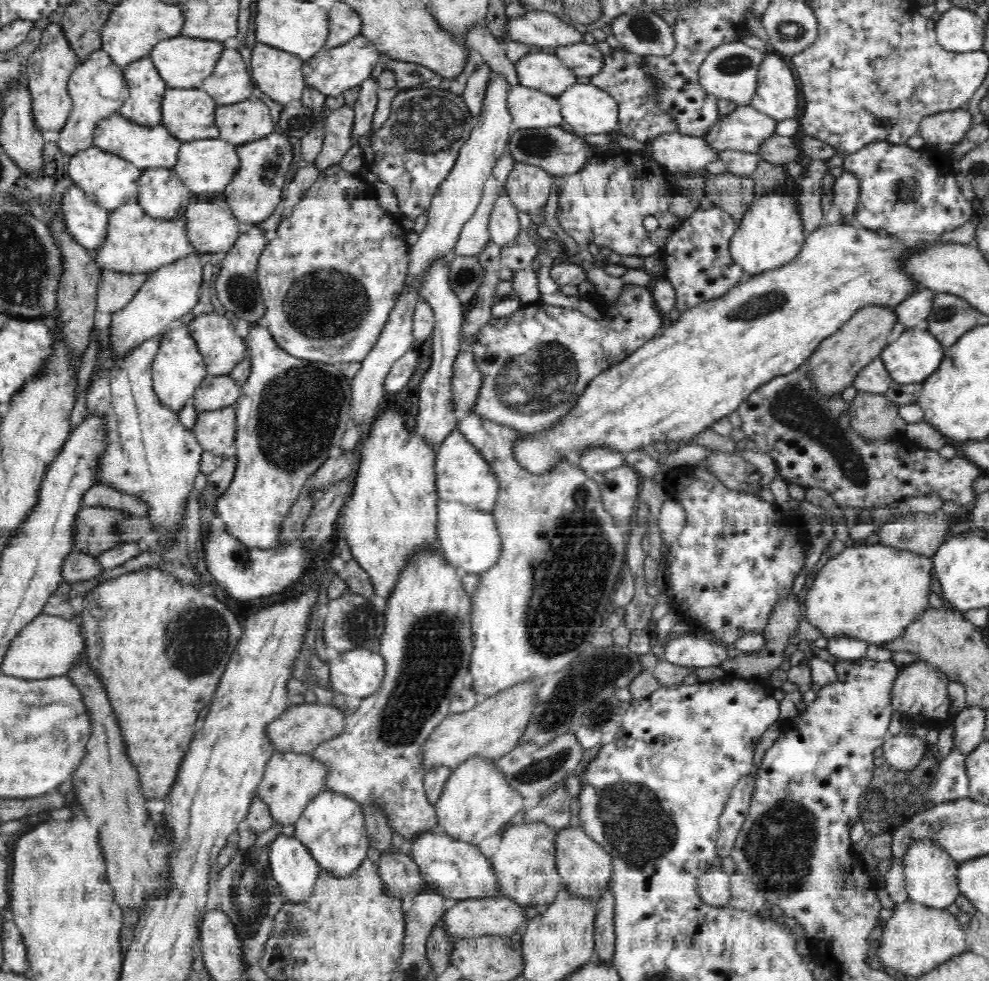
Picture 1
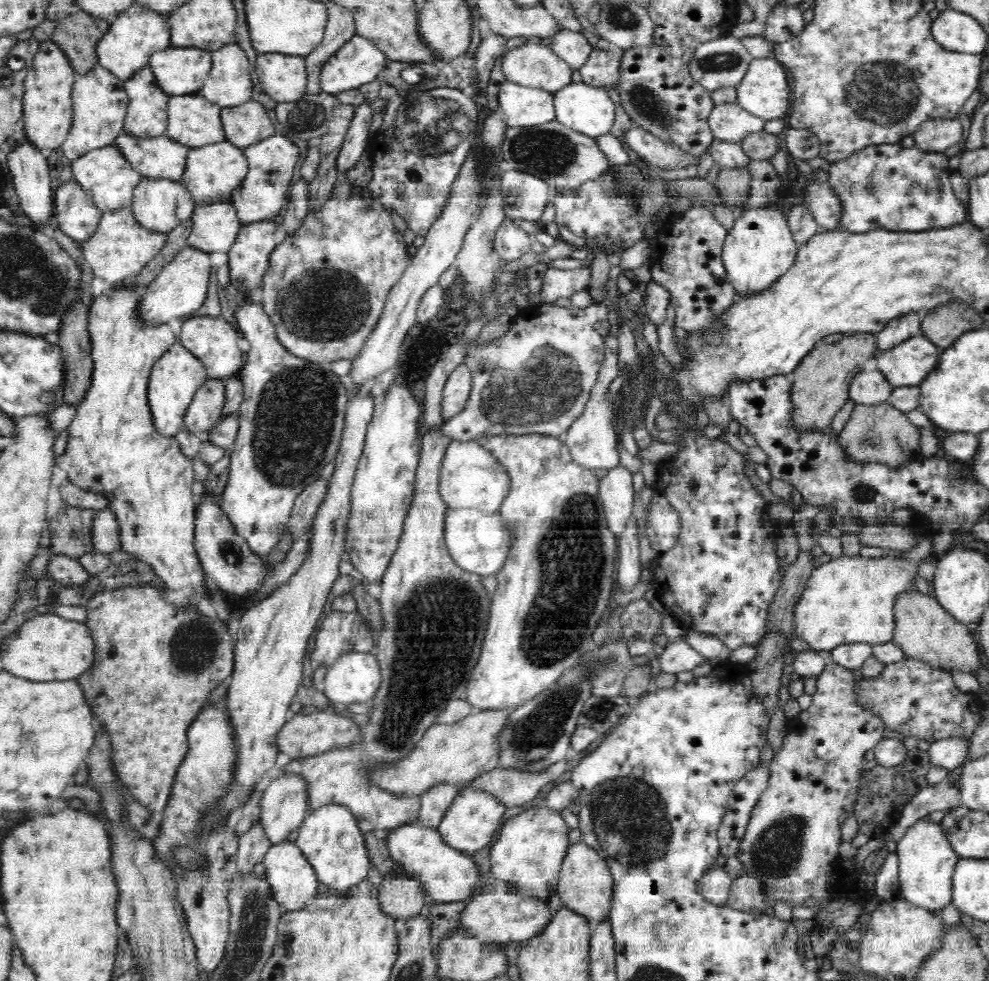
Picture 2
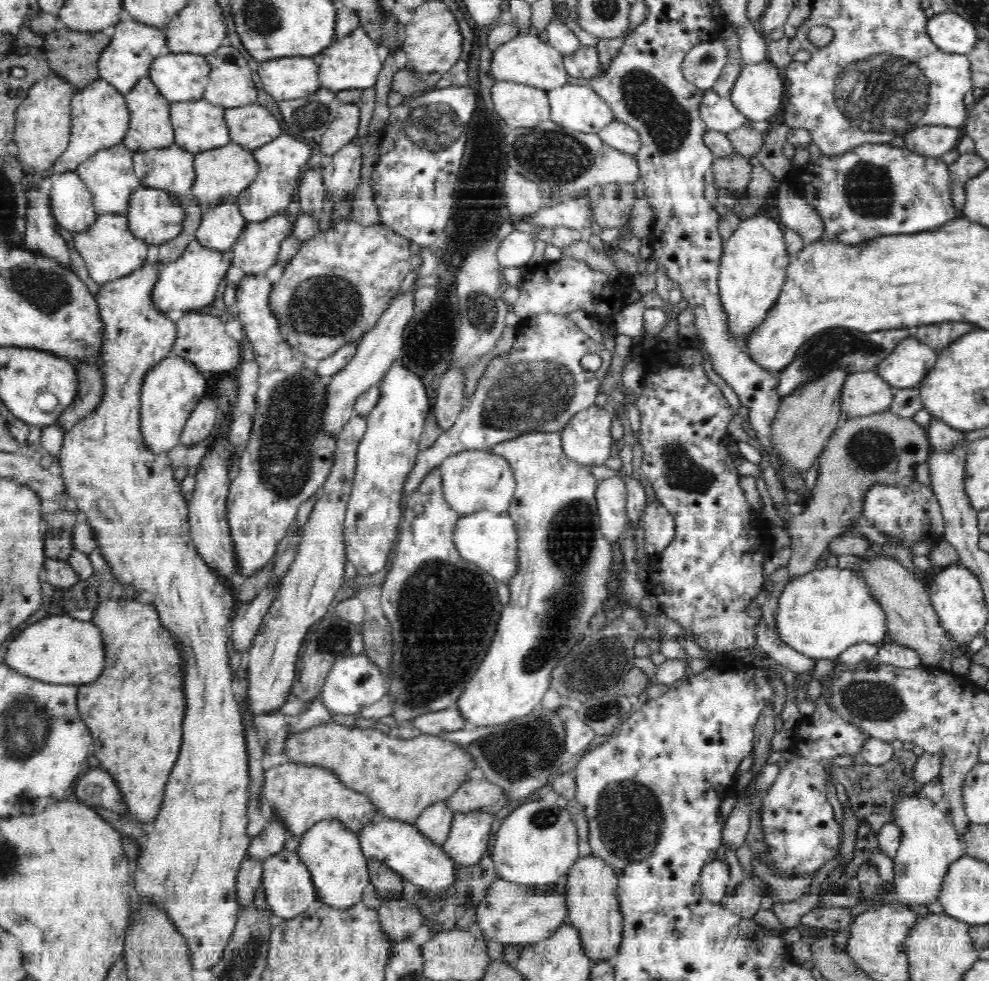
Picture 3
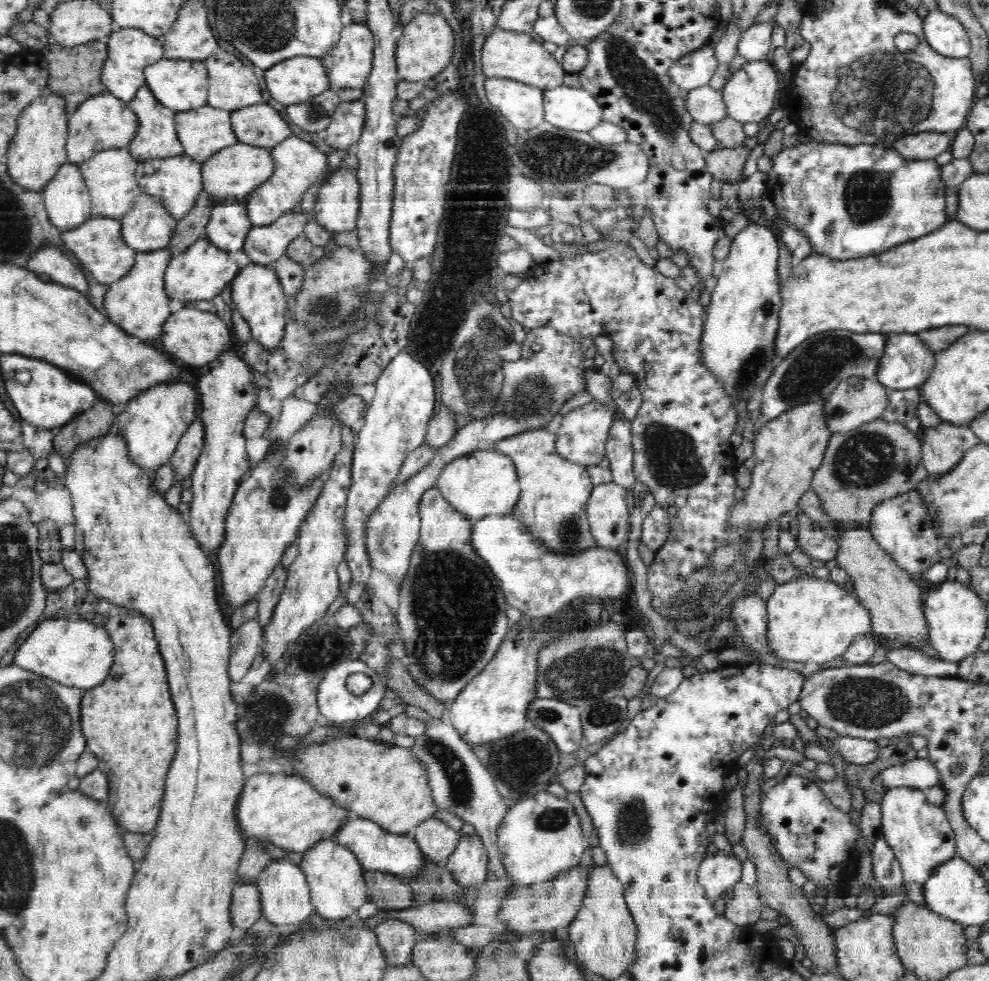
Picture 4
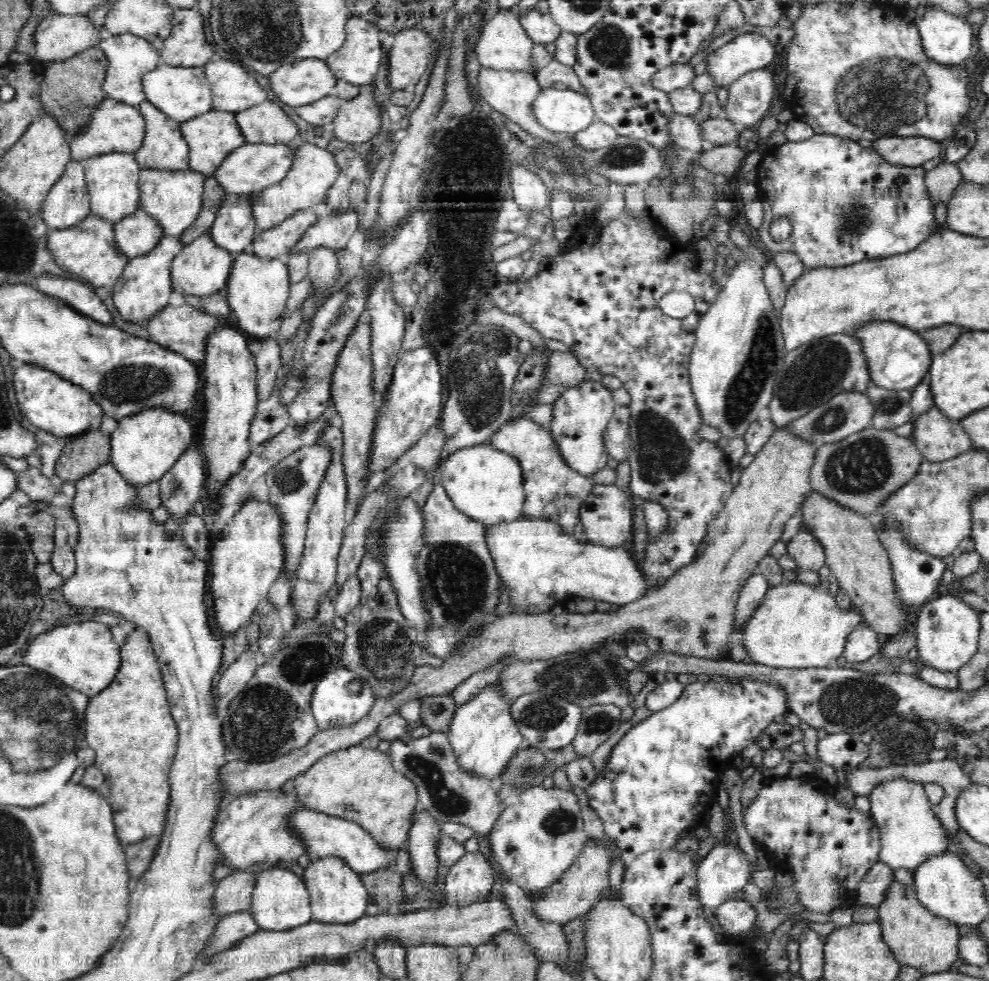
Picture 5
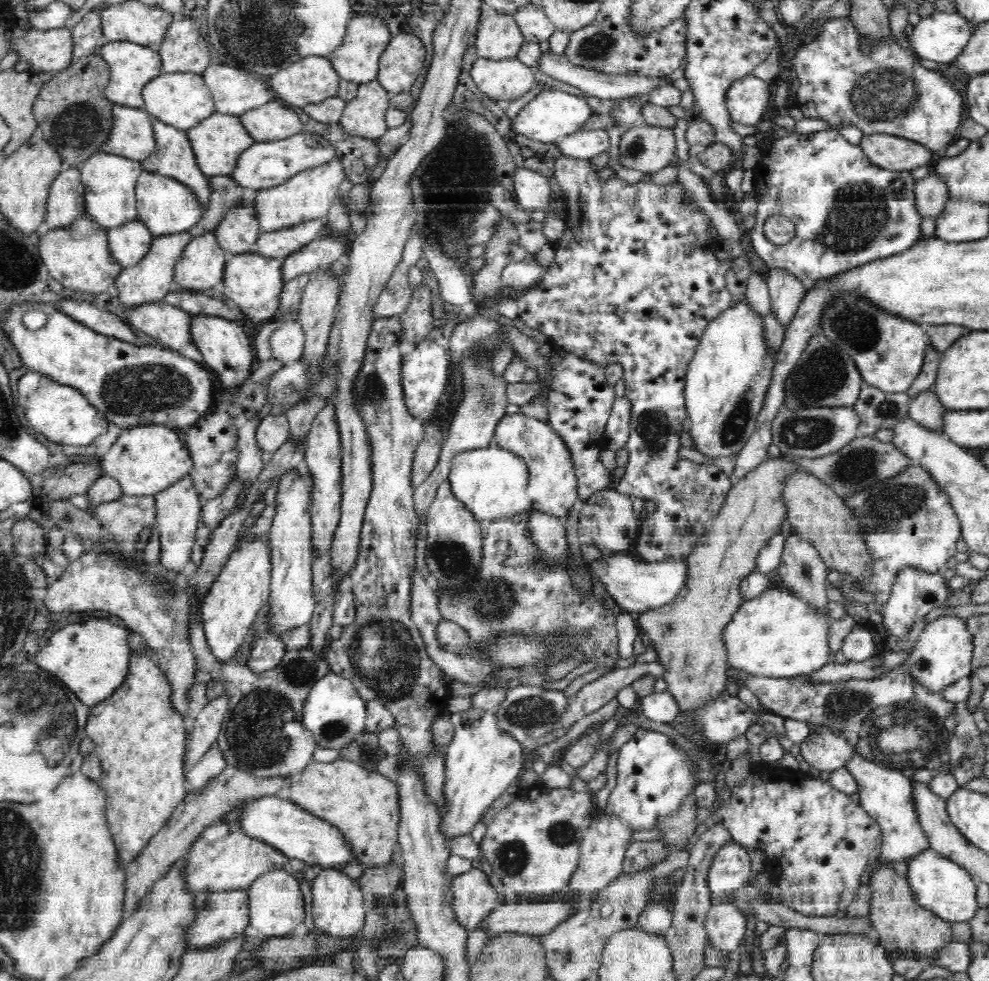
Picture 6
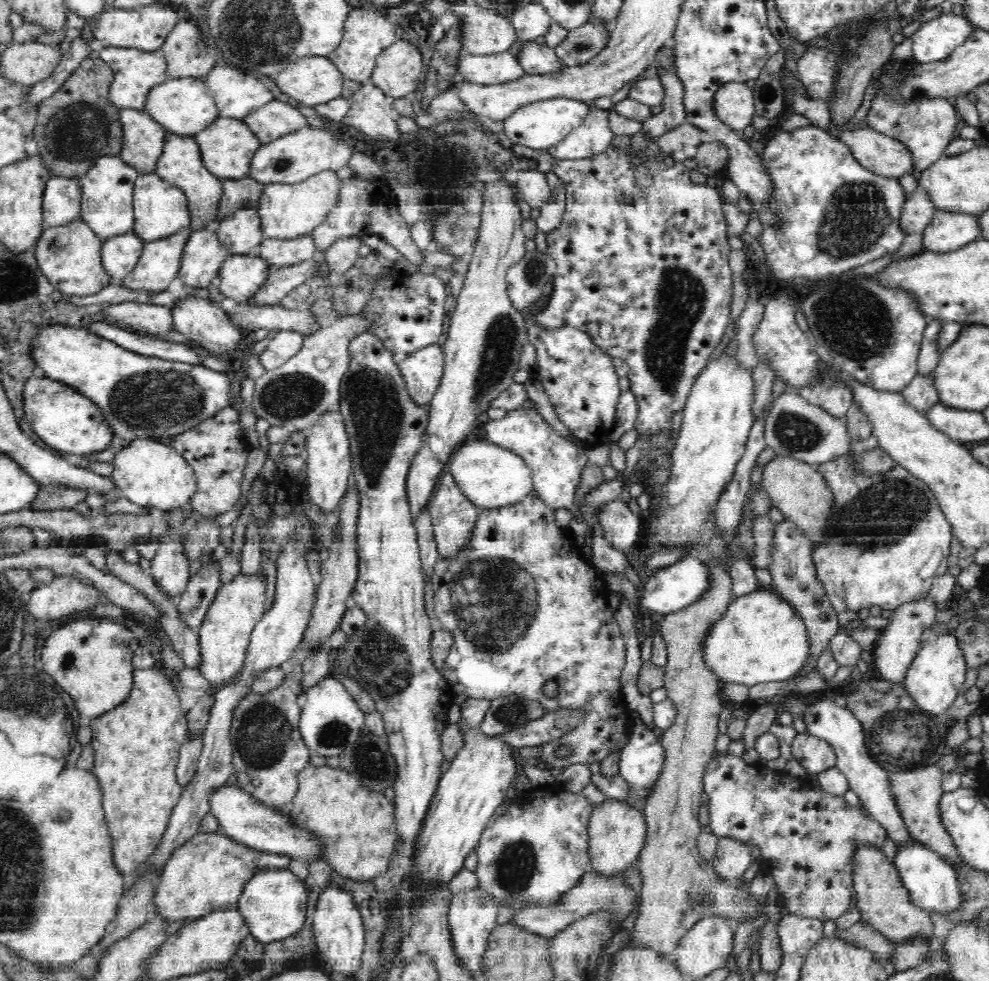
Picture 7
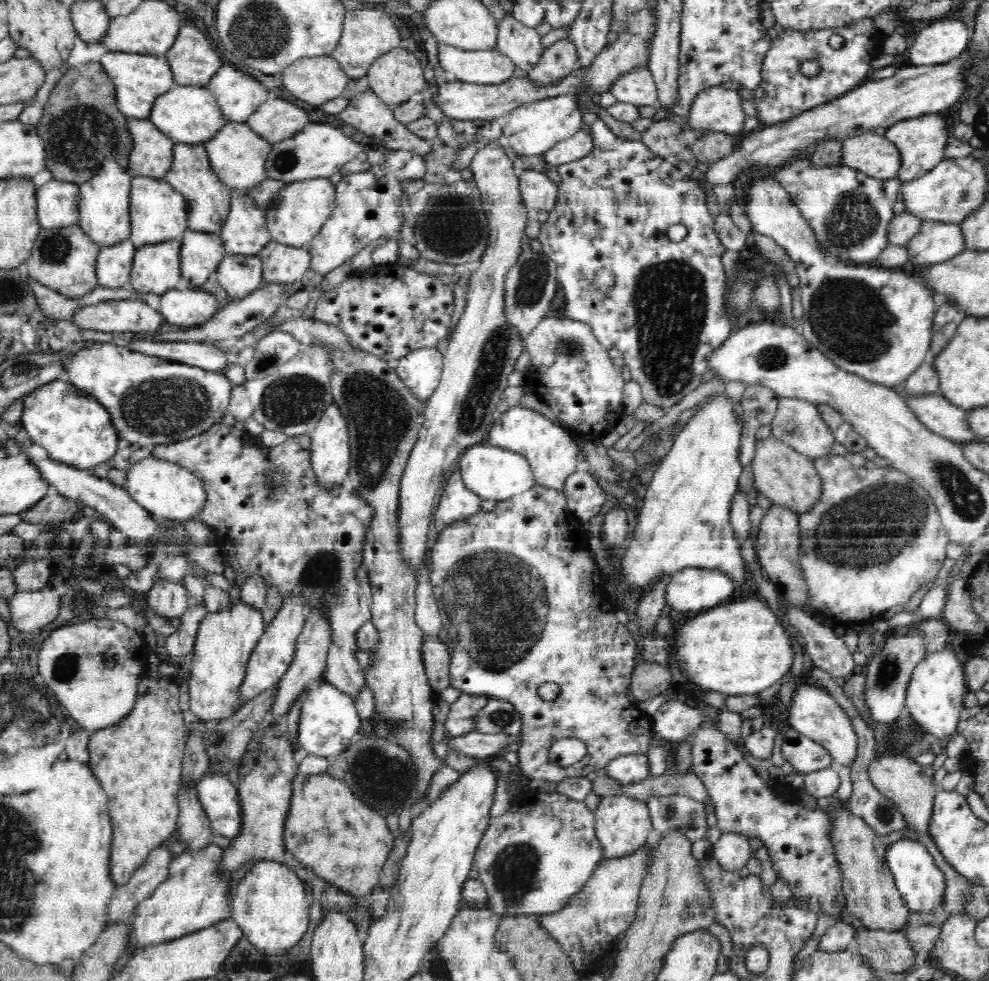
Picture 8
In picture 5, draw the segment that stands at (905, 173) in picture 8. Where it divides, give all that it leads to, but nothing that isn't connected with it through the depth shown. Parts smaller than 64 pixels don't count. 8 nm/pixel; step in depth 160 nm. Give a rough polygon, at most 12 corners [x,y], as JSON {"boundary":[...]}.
{"boundary":[[808,3],[794,120],[852,141],[947,142],[968,74],[907,4]]}

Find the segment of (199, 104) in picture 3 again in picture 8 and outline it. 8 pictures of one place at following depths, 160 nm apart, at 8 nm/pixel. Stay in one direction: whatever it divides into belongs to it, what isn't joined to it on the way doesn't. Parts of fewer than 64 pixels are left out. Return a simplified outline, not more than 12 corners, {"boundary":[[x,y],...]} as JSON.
{"boundary":[[227,121],[203,145],[211,169],[248,195],[267,179],[272,143]]}

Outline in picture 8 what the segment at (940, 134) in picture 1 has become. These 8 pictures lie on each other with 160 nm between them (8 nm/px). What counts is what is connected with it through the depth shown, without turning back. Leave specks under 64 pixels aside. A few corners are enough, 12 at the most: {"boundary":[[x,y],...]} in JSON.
{"boundary":[[864,132],[843,142],[842,162],[874,178],[897,178],[901,152]]}

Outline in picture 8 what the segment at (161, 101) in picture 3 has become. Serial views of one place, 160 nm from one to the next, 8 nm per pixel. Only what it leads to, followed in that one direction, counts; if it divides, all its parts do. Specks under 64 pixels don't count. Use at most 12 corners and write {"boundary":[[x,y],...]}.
{"boundary":[[175,143],[164,180],[185,197],[187,225],[219,232],[232,190],[203,144]]}

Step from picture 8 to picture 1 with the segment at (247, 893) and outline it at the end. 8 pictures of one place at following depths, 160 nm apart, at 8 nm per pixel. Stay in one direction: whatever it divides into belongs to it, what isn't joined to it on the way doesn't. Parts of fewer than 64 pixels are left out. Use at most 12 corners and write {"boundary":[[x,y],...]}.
{"boundary":[[295,836],[270,845],[286,902],[310,898],[320,865]]}

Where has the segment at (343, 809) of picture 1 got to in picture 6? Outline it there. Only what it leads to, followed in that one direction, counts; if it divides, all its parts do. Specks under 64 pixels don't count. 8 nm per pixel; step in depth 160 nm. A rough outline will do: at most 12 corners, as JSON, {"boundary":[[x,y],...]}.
{"boundary":[[326,867],[310,885],[313,923],[360,934],[369,908],[357,879]]}

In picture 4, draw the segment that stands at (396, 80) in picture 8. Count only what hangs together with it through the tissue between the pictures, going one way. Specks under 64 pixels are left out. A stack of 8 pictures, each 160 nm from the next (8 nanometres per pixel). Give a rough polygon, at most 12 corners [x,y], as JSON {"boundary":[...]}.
{"boundary":[[441,14],[415,15],[395,50],[400,81],[450,64],[455,38]]}

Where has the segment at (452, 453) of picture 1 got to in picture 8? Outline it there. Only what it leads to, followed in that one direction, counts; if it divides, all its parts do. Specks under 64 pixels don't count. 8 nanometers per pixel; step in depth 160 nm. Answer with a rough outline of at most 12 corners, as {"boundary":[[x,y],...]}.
{"boundary":[[469,446],[456,468],[482,500],[503,501],[536,481],[521,454]]}

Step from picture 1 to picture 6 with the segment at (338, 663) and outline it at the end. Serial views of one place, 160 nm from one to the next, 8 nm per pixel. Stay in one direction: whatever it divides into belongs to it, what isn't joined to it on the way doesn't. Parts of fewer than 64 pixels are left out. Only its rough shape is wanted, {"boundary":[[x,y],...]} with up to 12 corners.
{"boundary":[[331,672],[315,682],[301,723],[340,750],[366,732],[366,700]]}

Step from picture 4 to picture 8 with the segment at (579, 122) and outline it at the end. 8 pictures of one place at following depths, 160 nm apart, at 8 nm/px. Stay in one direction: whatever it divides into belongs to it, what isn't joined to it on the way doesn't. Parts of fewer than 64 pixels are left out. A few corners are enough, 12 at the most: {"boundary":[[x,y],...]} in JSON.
{"boundary":[[576,96],[520,105],[502,141],[542,155],[582,126]]}

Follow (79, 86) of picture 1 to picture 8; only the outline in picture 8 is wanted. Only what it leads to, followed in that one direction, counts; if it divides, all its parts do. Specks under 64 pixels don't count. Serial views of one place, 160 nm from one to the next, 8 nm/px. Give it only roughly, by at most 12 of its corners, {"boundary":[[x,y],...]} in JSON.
{"boundary":[[126,118],[134,175],[163,179],[175,142],[146,118]]}

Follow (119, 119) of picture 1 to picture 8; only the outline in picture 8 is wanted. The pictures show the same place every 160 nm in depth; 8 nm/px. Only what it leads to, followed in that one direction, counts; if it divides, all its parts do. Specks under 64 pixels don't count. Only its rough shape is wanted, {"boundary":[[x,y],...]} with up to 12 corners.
{"boundary":[[134,175],[130,240],[182,236],[185,197],[163,179]]}

